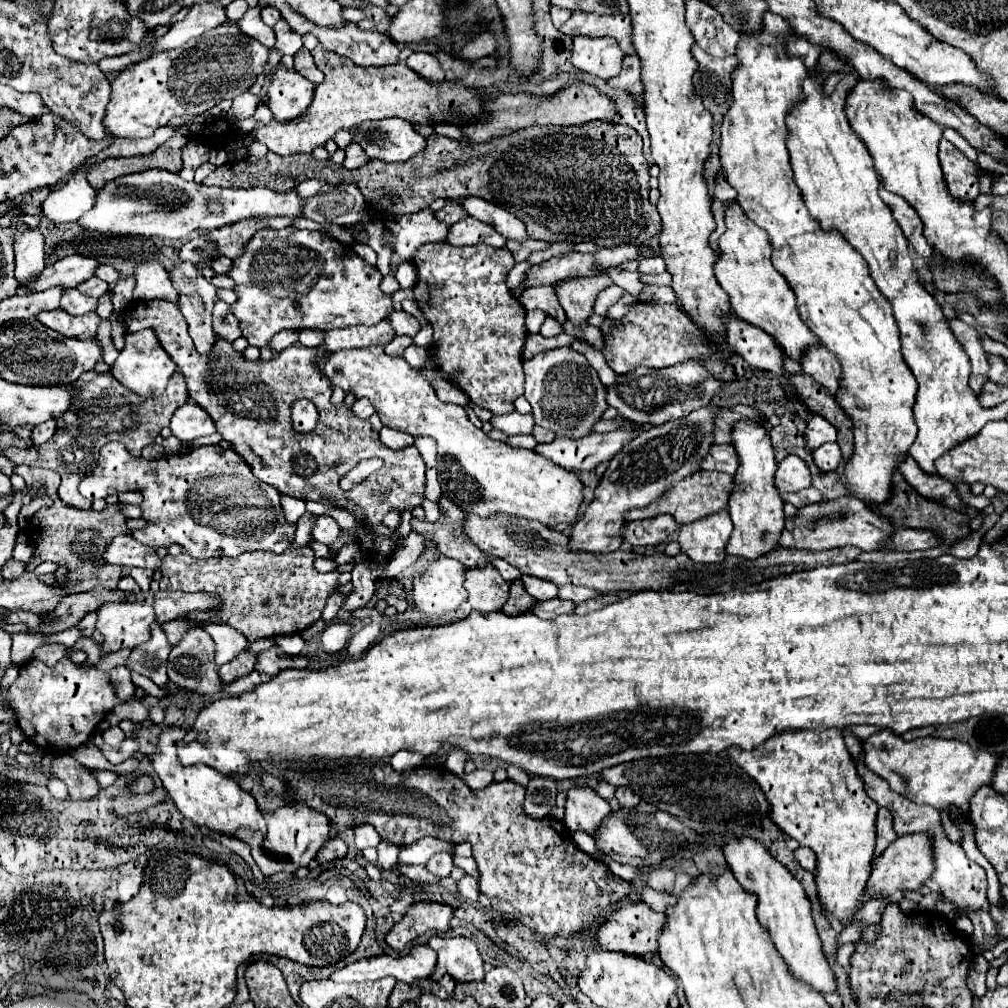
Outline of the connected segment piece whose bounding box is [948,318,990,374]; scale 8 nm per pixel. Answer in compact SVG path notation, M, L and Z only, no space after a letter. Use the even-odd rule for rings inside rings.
M952 318L948 320L950 328L952 328L952 334L954 338L960 342L960 346L964 348L964 352L970 356L970 362L972 362L972 374L988 374L988 360L986 360L986 352L984 348L980 346L978 342L978 336L976 336L976 330L968 324L964 324L962 320L958 318Z

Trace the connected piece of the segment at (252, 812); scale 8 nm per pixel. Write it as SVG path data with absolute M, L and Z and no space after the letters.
M164 726L160 732L160 750L156 754L150 754L148 760L152 762L156 774L160 776L168 796L174 800L178 810L192 820L198 828L208 828L212 832L222 832L234 836L234 832L244 826L250 830L260 830L266 832L266 824L262 818L262 812L256 806L256 800L244 792L236 780L230 776L220 774L218 770L212 770L210 766L204 764L192 764L192 766L182 766L176 748L178 742L184 738L186 730L178 726Z

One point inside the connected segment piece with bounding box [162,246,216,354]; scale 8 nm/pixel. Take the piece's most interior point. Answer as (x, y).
(197, 296)

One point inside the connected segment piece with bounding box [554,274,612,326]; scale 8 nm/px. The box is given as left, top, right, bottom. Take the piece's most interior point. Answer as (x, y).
(577, 296)

